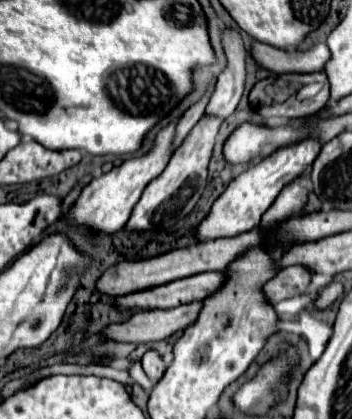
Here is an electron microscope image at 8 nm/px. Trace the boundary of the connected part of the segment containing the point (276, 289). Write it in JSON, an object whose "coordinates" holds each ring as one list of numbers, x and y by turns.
{"coordinates":[[300,266,280,270,280,274,276,278,272,278,270,282,264,284,270,304,276,304,284,298,300,296,302,292,306,292,306,288,312,282,312,276,314,276,312,272,306,272,306,268,300,268]]}

